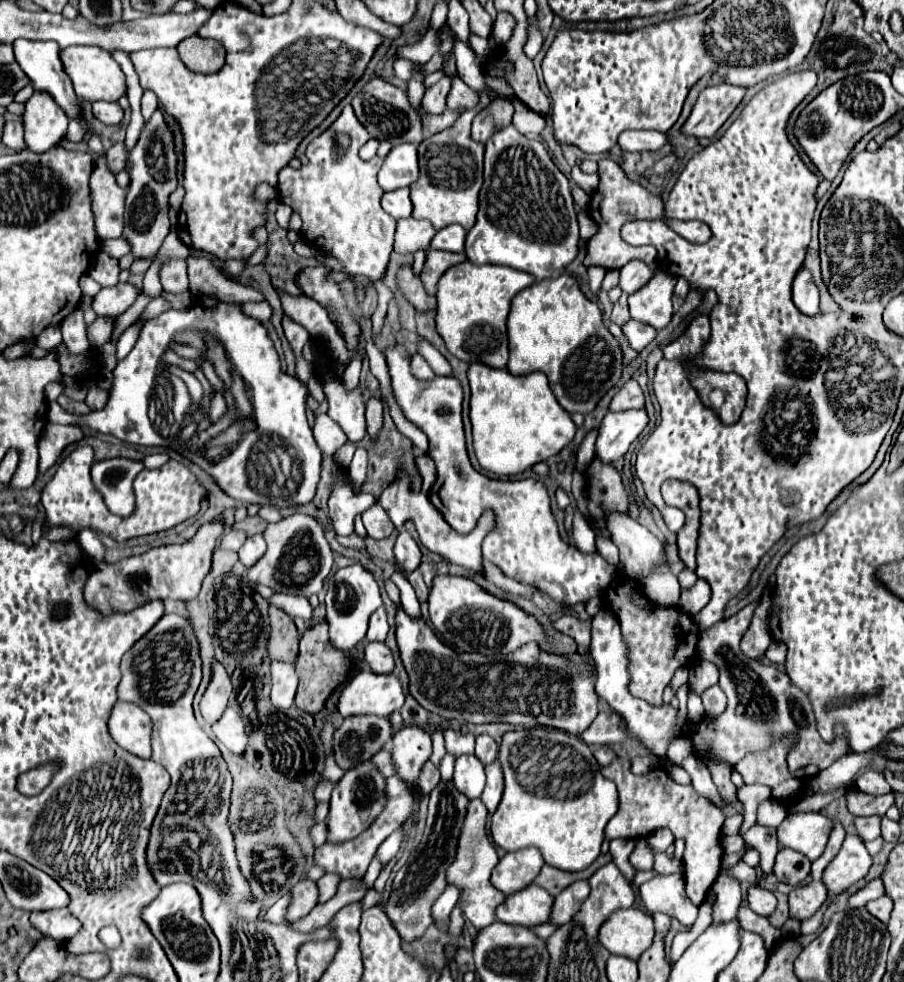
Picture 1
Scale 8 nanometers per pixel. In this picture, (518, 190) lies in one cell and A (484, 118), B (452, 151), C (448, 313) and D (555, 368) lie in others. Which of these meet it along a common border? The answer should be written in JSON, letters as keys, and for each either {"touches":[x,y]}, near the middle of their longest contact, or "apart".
{"A":{"touches":[496,129]},"B":{"touches":[477,207]},"C":{"touches":[503,265]},"D":{"touches":[551,276]}}

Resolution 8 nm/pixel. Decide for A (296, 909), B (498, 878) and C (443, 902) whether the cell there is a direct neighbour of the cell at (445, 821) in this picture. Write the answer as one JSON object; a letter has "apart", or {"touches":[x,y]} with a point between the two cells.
{"A":"apart","B":"apart","C":{"touches":[434,901]}}

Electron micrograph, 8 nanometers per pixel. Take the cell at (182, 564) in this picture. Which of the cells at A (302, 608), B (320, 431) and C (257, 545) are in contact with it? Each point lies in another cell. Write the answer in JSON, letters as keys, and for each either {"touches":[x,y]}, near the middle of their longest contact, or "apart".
{"A":"apart","B":"apart","C":"apart"}

